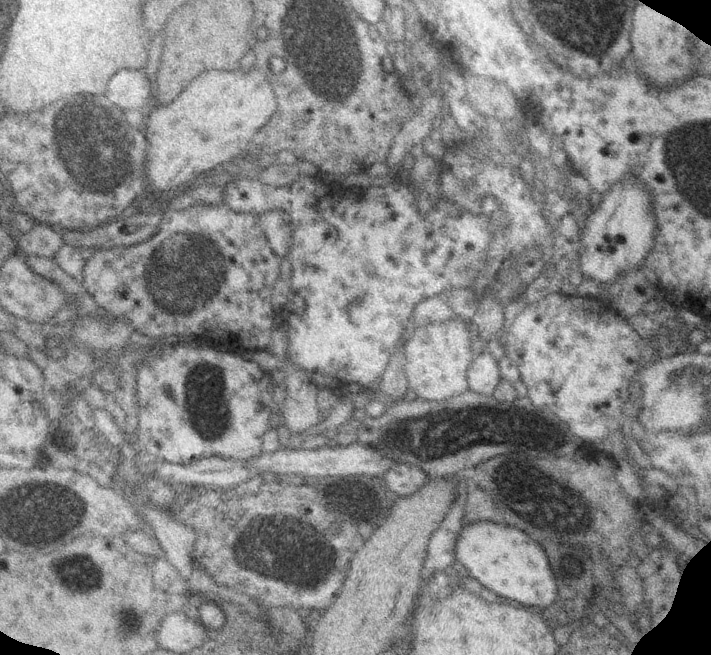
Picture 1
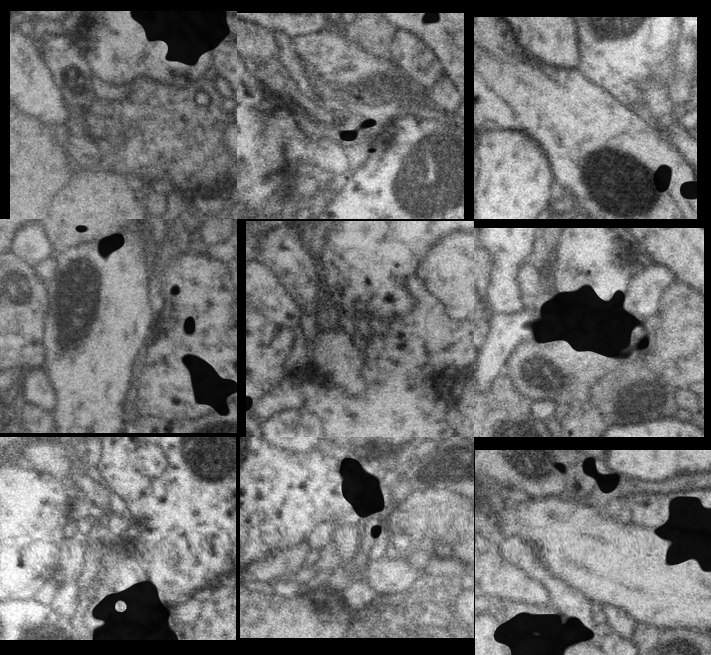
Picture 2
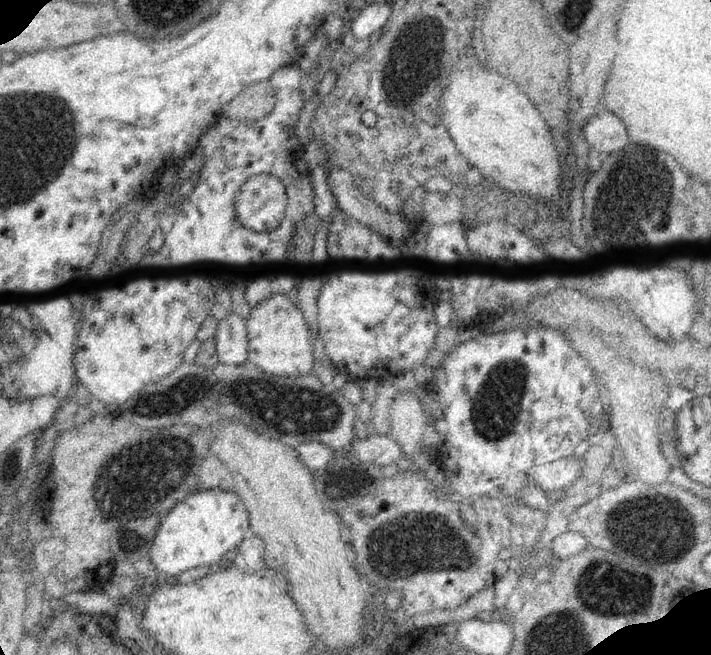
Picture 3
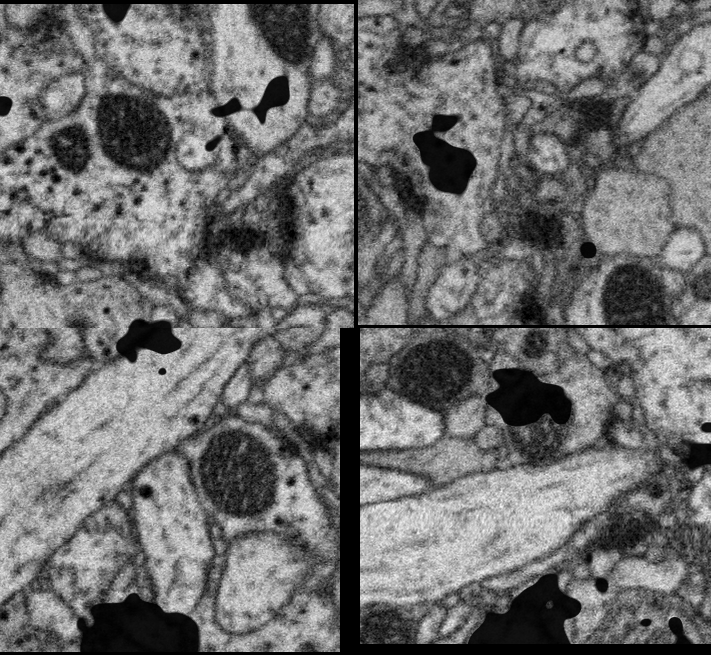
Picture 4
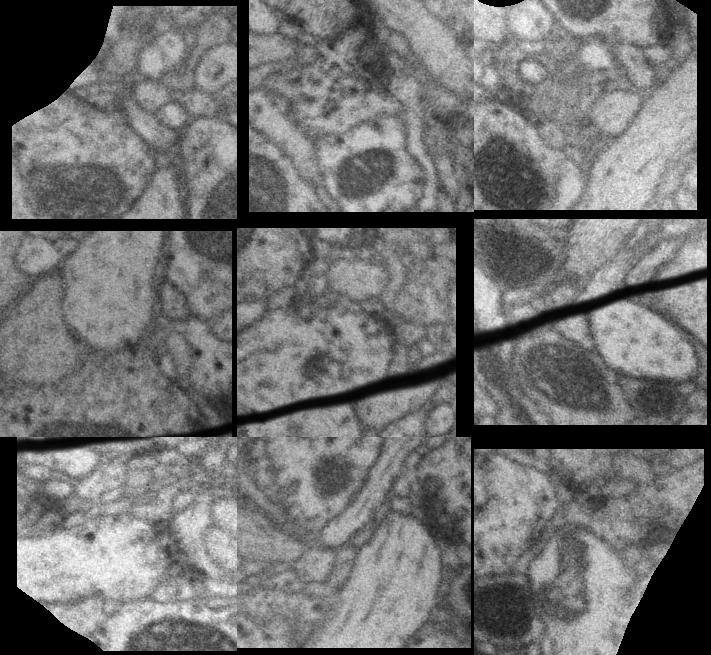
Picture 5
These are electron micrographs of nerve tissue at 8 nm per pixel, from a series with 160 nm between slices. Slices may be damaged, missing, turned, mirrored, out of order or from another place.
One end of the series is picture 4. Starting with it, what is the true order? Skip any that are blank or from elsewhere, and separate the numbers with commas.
4, 2, 5, 1, 3

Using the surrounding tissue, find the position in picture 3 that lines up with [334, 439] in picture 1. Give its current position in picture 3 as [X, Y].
[364, 423]

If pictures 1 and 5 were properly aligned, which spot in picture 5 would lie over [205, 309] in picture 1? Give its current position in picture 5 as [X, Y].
[282, 205]

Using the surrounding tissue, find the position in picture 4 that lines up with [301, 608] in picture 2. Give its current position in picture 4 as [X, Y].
[54, 301]

